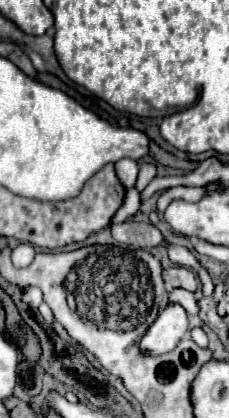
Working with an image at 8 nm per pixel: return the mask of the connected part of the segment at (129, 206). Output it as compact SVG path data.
M130 188L126 190L126 198L124 198L124 204L118 208L116 216L112 218L112 224L122 224L126 220L130 220L138 210L140 210L140 190L136 188Z

